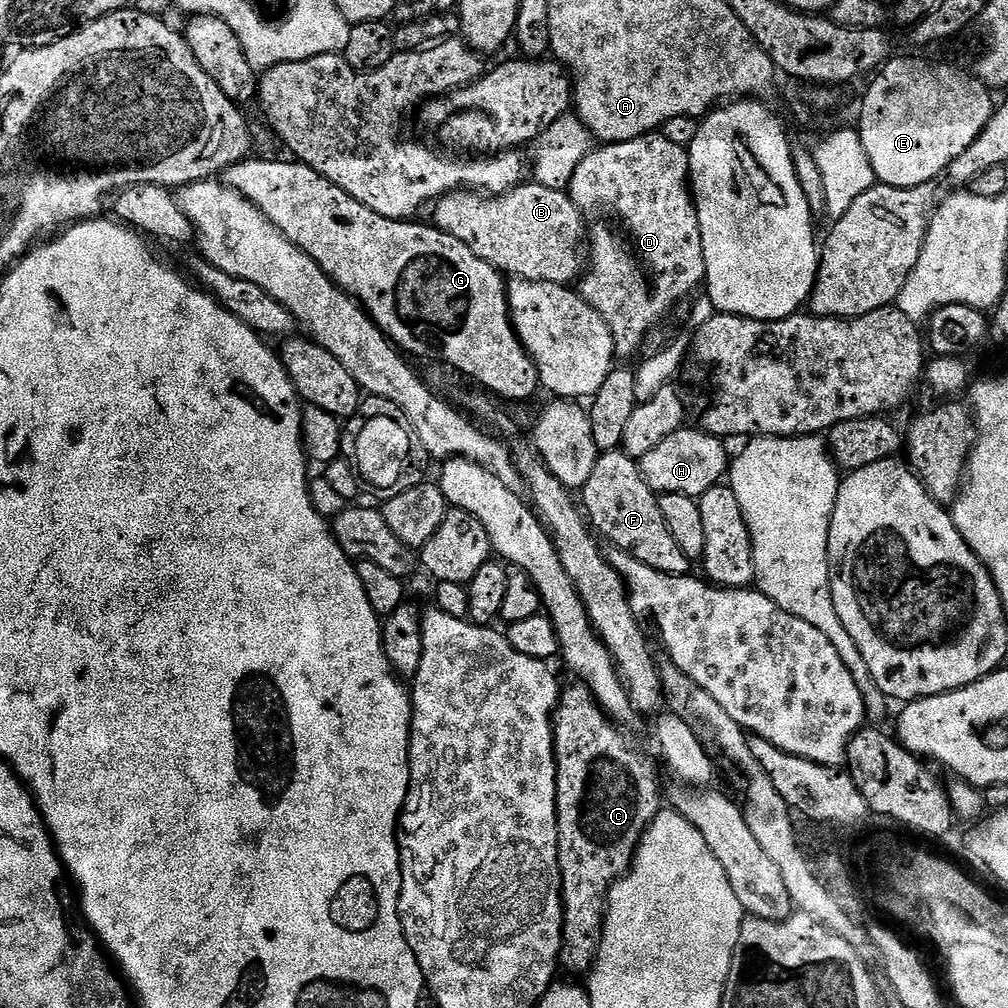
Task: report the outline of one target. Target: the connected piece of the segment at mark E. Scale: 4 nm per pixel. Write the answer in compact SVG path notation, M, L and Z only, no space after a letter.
M900 56L888 61L871 77L872 85L860 104L858 131L862 146L866 146L866 158L874 166L877 181L899 188L917 188L933 183L947 173L950 162L962 154L982 134L994 111L993 93L975 75L963 72L952 64L927 64L912 56Z

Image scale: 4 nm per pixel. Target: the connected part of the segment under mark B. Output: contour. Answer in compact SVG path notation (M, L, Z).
M535 182L519 184L511 192L503 192L500 196L457 190L441 196L431 212L435 227L458 238L458 242L466 242L466 246L470 246L470 250L474 250L474 254L478 254L482 262L490 262L490 266L494 266L496 271L505 277L530 282L545 280L551 284L568 286L573 283L572 279L575 281L581 275L580 240L582 244L586 236L586 225L583 214L578 210L578 206L574 206L567 191L550 190L550 186Z

